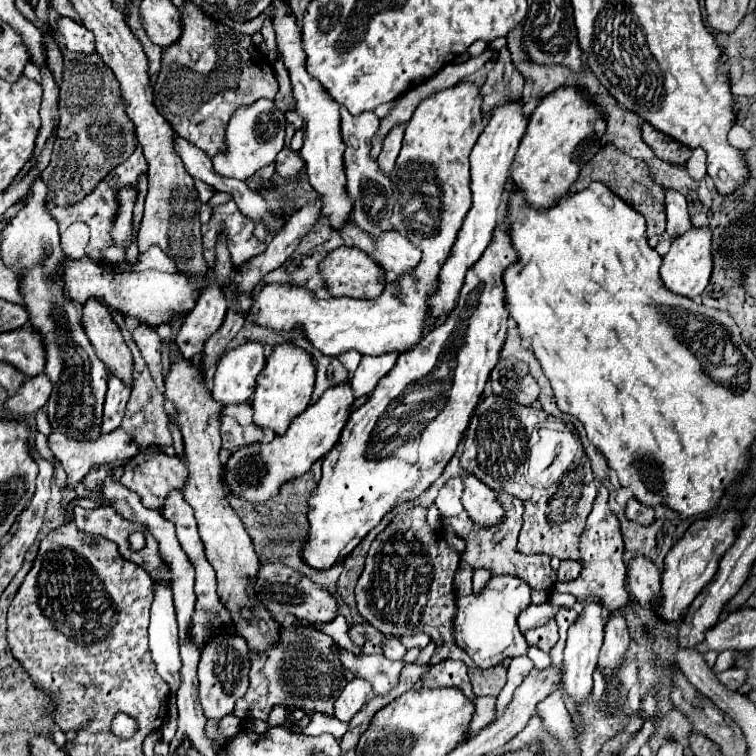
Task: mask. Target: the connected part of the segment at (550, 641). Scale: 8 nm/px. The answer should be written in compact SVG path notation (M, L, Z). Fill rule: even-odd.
M554 620L546 626L538 626L534 630L528 630L528 636L524 636L528 646L538 646L542 652L550 652L550 648L558 642L558 626Z

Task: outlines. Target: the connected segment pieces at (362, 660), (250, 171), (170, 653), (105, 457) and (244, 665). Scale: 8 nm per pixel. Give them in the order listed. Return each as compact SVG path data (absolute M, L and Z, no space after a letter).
M336 648L340 652L340 660L344 664L346 670L356 672L356 676L368 680L374 686L374 694L376 696L384 696L388 694L394 684L398 684L398 674L404 668L404 662L392 662L388 658L384 658L382 654L360 654L354 656L348 650Z
M262 98L248 108L240 108L234 114L234 118L230 120L228 130L226 130L228 152L214 156L214 170L220 176L248 180L260 168L264 168L276 160L276 156L284 148L284 140L286 140L284 126L286 126L286 118L282 116L282 112L276 108L276 104L272 100Z
M156 584L156 598L150 610L150 652L158 666L158 674L170 684L172 694L178 690L180 656L178 656L178 624L174 620L174 602L168 584Z
M116 428L114 432L104 434L98 440L72 440L68 436L62 436L60 432L52 432L50 438L48 438L48 442L50 442L50 448L52 448L54 456L62 462L62 468L68 474L68 486L66 486L66 494L64 494L62 501L64 505L72 502L72 498L76 496L76 492L74 492L76 482L80 482L86 476L86 472L90 470L90 466L106 464L106 462L116 462L116 460L126 460L126 458L134 458L138 454L138 448L140 448L134 442L134 438L130 434L126 434L122 428Z
M220 632L202 648L198 664L198 680L200 680L200 704L206 718L222 720L226 714L234 710L236 700L240 700L248 690L248 672L250 672L250 660L248 660L248 644L244 638Z

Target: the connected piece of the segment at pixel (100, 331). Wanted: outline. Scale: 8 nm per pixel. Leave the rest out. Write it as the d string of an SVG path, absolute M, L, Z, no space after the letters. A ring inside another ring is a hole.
M88 300L84 306L84 330L108 372L132 388L132 354L108 308L96 300Z

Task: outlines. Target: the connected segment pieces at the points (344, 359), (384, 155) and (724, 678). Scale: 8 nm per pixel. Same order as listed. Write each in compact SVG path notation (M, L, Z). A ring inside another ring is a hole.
M350 350L350 352L344 352L344 354L338 354L336 356L344 366L346 366L346 370L352 374L356 368L358 368L358 364L360 364L360 354L356 352L356 350Z
M398 124L386 134L386 138L382 142L382 152L378 156L378 164L384 170L384 174L390 174L394 168L394 162L402 148L402 136L404 136L404 124Z
M730 668L730 670L724 670L718 674L718 680L730 688L730 690L738 690L744 682L746 682L746 670L742 668Z

